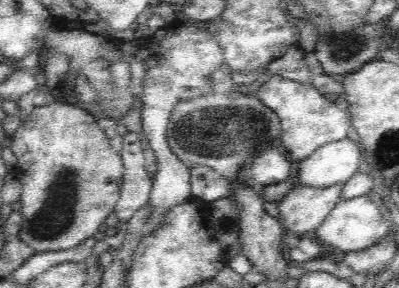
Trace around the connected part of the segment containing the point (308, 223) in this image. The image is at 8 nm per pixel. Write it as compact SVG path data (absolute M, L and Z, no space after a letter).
M295 182L291 190L278 202L279 222L286 234L301 236L313 232L332 212L337 201L341 200L343 185L331 185L322 189Z

